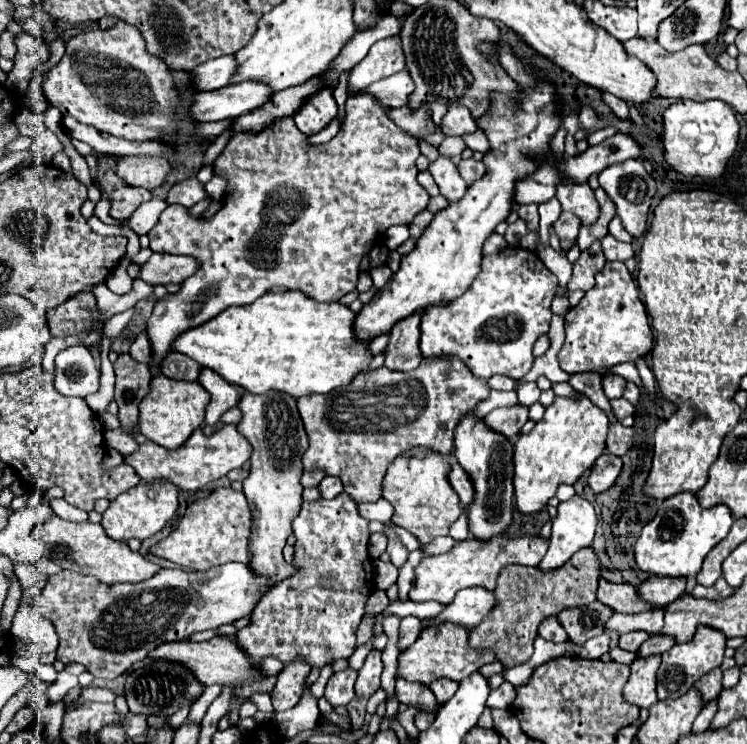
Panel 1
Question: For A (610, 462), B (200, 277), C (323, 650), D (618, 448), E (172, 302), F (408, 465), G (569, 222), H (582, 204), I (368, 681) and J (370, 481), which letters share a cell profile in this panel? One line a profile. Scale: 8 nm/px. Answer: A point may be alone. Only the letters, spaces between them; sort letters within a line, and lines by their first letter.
A
B E
C
D
F
G
H
I
J

